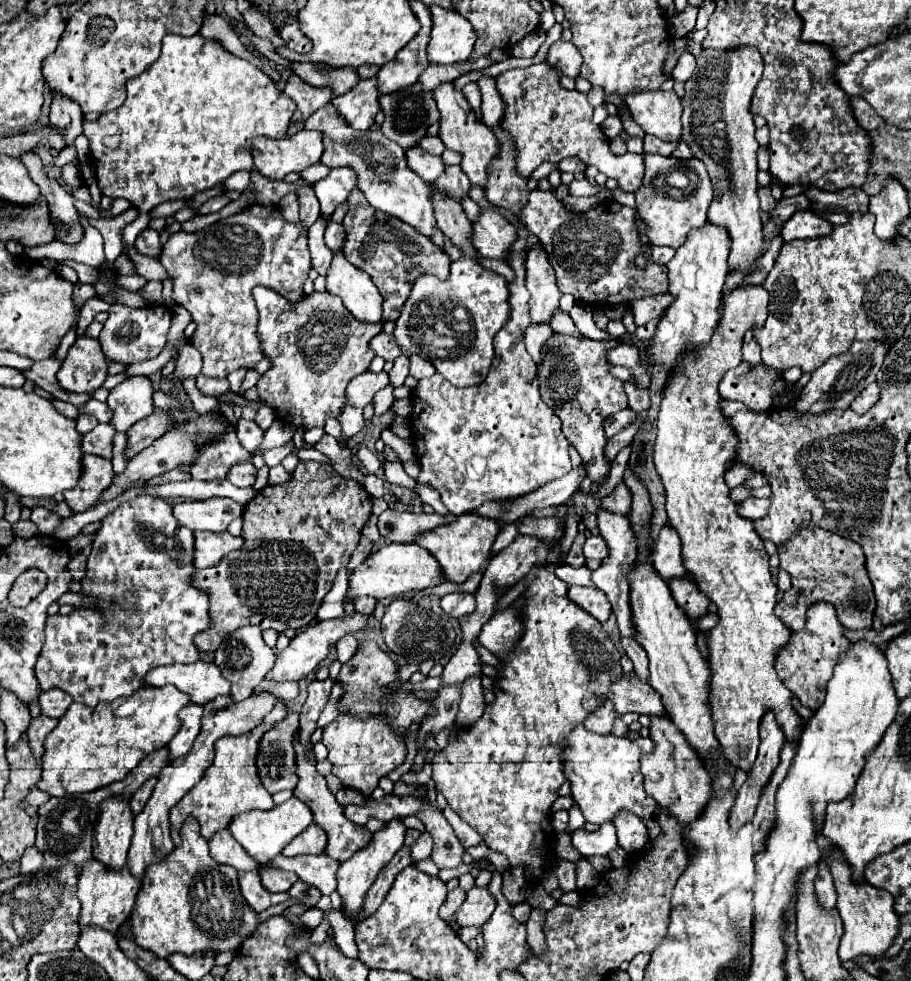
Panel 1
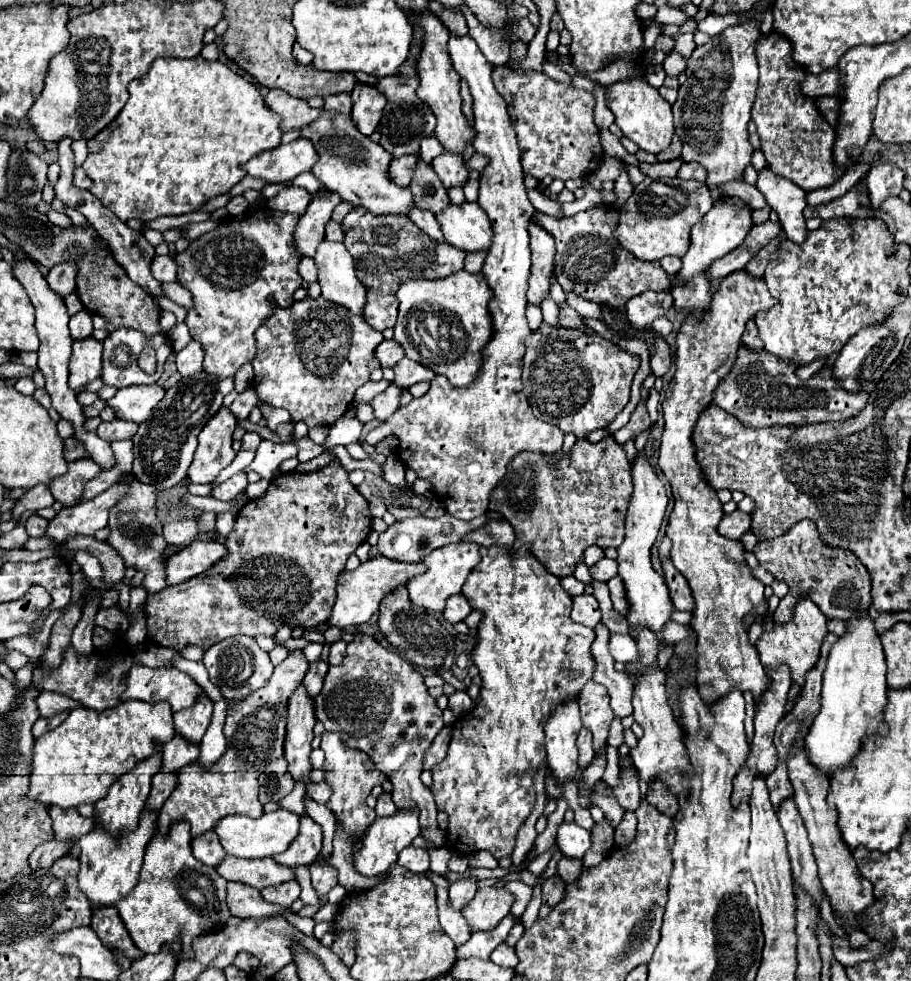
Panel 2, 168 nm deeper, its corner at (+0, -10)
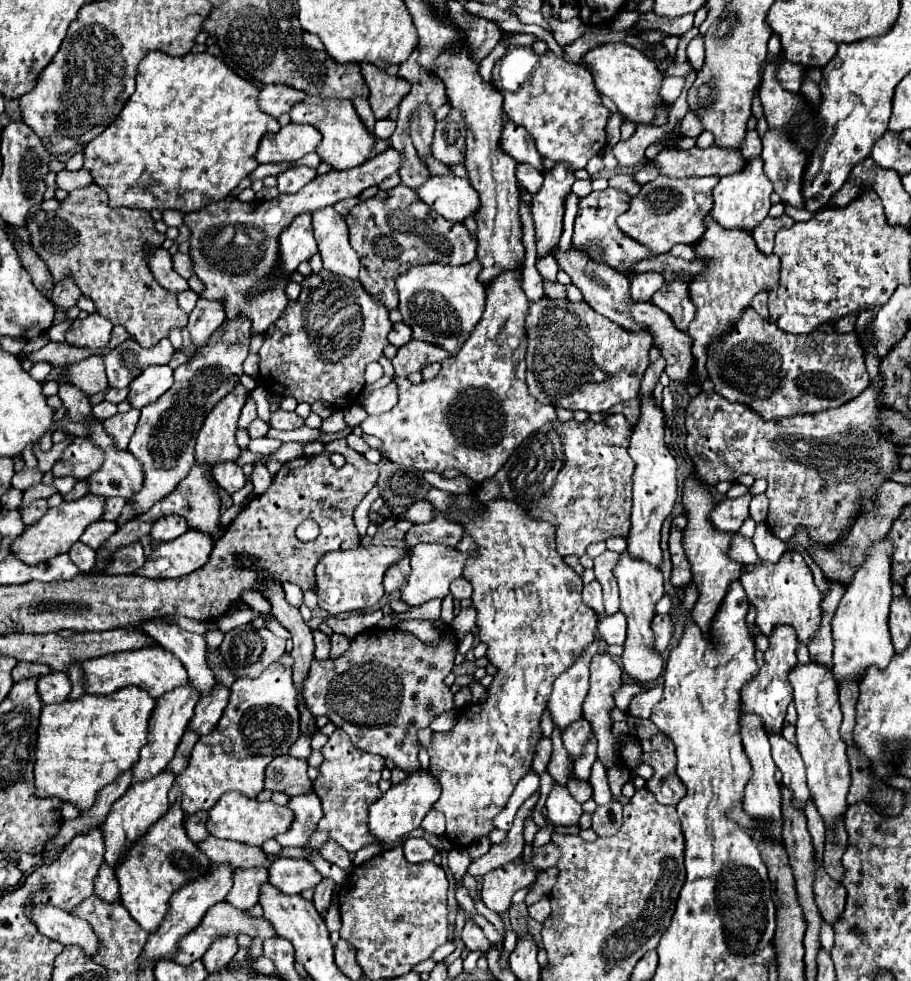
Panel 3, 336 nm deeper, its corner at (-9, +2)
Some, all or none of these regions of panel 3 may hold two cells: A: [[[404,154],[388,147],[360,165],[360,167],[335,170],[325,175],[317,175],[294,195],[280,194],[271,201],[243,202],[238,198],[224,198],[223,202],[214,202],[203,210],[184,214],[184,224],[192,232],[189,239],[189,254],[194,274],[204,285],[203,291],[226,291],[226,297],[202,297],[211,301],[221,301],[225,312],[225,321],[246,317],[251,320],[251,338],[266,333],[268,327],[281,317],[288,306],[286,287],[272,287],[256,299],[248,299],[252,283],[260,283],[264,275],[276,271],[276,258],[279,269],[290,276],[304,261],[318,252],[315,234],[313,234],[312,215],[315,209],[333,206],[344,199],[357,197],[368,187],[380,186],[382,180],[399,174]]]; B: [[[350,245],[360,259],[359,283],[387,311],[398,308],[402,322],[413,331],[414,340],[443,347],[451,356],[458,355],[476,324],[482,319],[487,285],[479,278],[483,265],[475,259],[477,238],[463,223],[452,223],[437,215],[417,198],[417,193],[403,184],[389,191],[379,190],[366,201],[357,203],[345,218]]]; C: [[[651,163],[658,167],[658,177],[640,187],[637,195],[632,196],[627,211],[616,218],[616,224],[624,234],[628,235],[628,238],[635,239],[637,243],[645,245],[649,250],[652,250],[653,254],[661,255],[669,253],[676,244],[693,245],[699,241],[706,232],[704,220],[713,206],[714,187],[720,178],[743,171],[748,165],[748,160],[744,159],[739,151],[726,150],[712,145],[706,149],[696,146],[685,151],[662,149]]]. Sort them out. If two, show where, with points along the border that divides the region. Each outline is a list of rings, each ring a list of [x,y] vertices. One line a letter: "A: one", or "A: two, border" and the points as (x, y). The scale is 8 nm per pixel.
A: two, border (310, 212), (306, 211), (298, 214), (280, 233), (277, 240), (278, 256)
B: two, border (474, 259), (456, 265), (430, 262), (408, 268), (395, 281), (398, 293), (398, 307)
C: two, border (658, 173), (665, 174), (668, 177), (716, 175), (719, 178)

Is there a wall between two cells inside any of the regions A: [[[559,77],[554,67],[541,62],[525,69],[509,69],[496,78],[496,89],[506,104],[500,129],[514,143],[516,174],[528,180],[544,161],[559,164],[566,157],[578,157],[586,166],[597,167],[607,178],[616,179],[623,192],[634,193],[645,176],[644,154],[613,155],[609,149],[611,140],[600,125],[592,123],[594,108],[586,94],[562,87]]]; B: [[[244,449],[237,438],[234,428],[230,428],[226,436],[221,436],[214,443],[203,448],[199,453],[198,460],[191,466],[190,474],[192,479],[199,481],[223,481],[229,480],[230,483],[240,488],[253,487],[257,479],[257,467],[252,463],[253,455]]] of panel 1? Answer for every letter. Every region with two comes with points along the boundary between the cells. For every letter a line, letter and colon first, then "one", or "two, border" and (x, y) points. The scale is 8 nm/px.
A: one
B: two, border (250, 459), (235, 463), (226, 475), (226, 479)

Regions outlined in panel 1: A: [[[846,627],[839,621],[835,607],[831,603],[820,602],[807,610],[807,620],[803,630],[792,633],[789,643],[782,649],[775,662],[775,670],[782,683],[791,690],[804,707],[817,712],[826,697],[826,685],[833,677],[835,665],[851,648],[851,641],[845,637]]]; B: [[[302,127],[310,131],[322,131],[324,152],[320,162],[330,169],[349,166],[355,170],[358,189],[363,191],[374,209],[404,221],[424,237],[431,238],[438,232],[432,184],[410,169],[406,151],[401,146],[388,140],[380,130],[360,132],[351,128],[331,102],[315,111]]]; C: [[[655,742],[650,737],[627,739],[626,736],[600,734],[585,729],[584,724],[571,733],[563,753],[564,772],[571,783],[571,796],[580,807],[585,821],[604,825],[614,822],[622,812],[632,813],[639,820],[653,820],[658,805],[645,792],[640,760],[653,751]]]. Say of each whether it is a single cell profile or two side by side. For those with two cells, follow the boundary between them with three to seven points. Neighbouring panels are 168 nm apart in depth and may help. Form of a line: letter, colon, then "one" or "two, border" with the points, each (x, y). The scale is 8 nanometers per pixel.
A: one
B: one
C: one

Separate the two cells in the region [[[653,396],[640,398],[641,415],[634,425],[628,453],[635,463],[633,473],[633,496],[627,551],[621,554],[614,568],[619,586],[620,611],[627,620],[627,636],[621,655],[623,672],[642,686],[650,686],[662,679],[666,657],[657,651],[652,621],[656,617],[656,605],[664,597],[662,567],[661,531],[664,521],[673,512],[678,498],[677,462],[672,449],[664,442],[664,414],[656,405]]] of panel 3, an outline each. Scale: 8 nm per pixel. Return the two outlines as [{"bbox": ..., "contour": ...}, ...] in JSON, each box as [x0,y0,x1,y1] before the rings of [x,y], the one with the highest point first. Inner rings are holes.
[{"bbox":[627,396,678,567],"contour":[[[653,396],[640,398],[641,415],[634,425],[628,453],[635,463],[633,473],[633,496],[631,505],[630,528],[627,538],[627,552],[632,559],[662,567],[661,531],[664,521],[673,512],[678,498],[677,462],[672,449],[664,442],[664,414],[661,406],[656,405]]]},{"bbox":[613,551,666,686],"contour":[[[627,551],[621,554],[613,572],[619,586],[620,611],[627,620],[627,636],[623,644],[624,652],[621,655],[624,675],[626,677],[630,675],[632,677],[630,681],[642,686],[653,685],[662,679],[666,662],[663,652],[656,649],[652,629],[652,621],[657,615],[656,605],[665,595],[662,573],[656,566],[639,559],[632,559]]]}]

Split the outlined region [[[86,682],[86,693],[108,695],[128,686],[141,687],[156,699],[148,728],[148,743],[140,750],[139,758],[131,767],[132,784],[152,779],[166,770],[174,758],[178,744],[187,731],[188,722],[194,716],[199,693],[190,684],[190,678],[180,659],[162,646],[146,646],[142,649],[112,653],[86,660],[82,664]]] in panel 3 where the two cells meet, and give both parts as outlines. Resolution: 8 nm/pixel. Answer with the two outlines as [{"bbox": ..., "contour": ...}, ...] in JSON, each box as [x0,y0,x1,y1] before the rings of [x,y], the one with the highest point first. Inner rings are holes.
[{"bbox":[82,646,190,699],"contour":[[[146,646],[142,649],[112,653],[86,660],[82,664],[86,682],[86,693],[108,695],[128,686],[141,687],[153,699],[159,699],[177,687],[188,685],[190,678],[180,659],[162,646]]]},{"bbox":[131,682,199,784],"contour":[[[190,682],[188,685],[177,687],[157,699],[155,711],[152,712],[149,721],[148,743],[144,744],[144,747],[140,750],[139,758],[131,767],[132,784],[152,779],[152,777],[160,775],[166,770],[168,763],[174,758],[182,736],[187,731],[188,722],[194,716],[194,709],[198,700],[199,693],[196,692],[195,687],[192,687]]]}]

